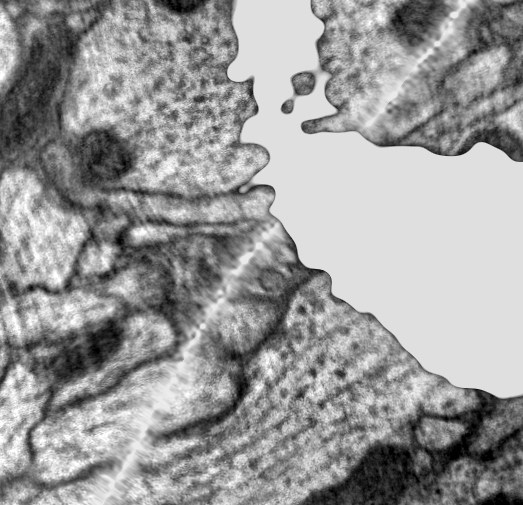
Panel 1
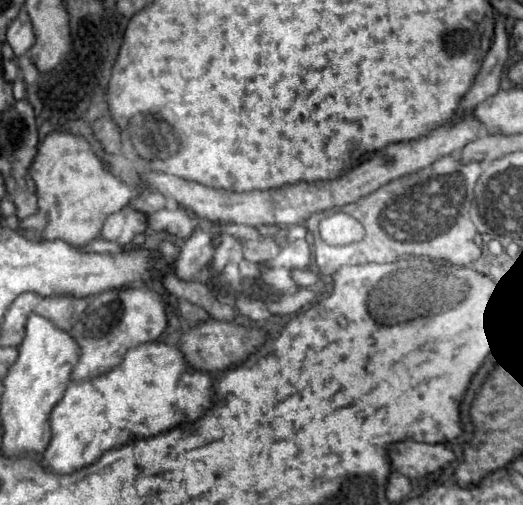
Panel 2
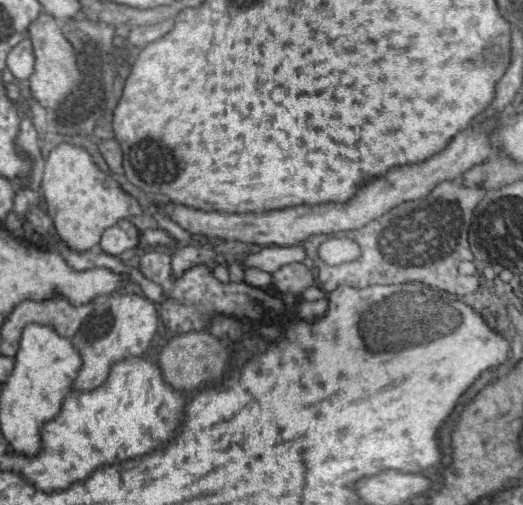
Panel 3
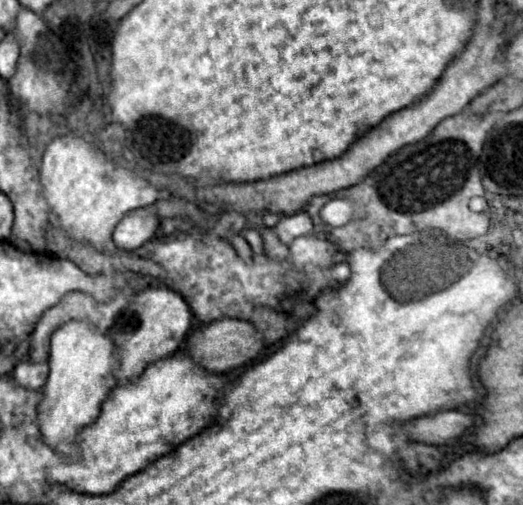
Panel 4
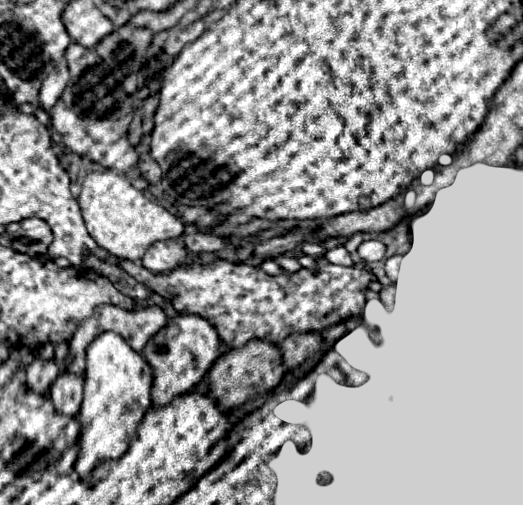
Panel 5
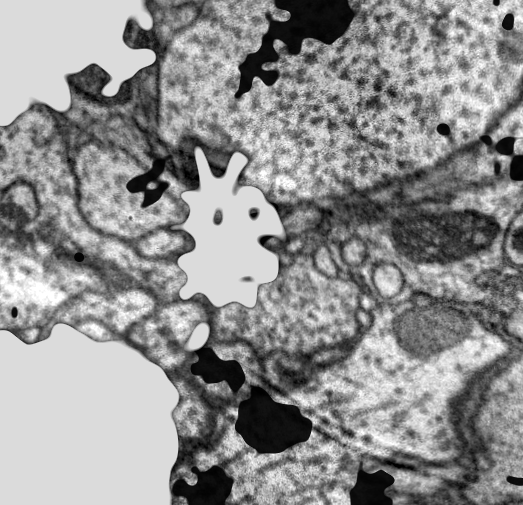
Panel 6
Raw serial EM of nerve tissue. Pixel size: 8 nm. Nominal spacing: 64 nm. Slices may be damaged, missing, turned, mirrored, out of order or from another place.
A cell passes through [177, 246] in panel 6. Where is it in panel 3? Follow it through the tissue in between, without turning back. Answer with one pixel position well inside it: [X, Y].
[124, 236]

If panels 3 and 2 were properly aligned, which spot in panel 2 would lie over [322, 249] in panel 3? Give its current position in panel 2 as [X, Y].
[320, 227]

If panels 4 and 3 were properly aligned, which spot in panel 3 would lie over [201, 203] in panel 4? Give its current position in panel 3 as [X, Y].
[182, 224]

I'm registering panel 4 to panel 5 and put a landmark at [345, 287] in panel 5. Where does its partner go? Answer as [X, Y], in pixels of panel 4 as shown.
[311, 264]

